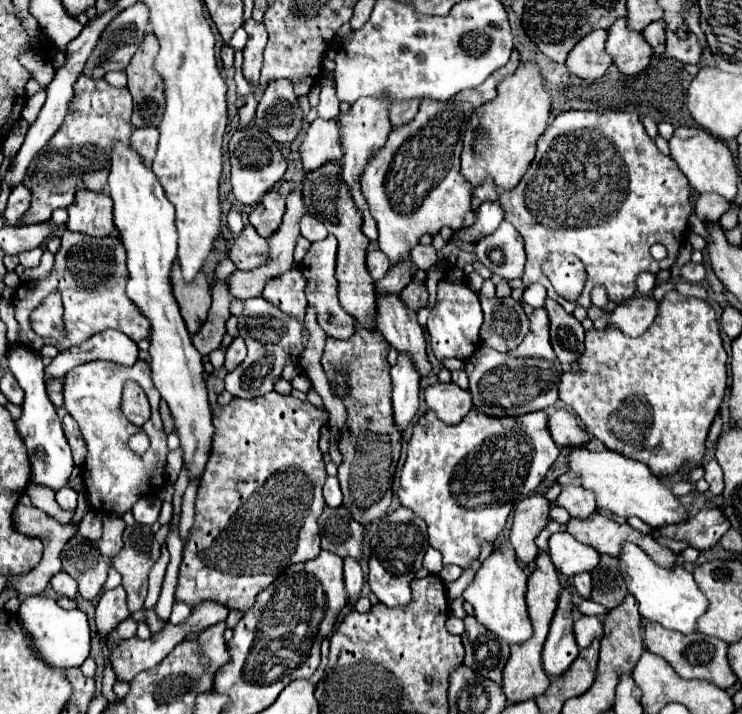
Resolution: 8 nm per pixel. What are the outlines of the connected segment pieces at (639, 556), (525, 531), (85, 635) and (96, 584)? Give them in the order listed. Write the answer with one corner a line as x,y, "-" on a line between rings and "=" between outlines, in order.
624,543
624,549
618,557
628,593
638,601
640,615
648,621
656,621
666,629
680,631
680,633
692,633
696,631
696,621
700,615
708,609
708,599
698,589
692,573
688,573
682,565
676,565
676,569
664,569
656,565
642,549
634,543
=
542,495
526,497
516,505
514,523
510,529
510,543
522,563
530,563
536,559
538,549
534,545
534,539
548,523
548,511
550,503
=
32,595
22,599
16,617
20,617
20,625
24,633
32,637
34,653
42,657
42,661
46,661
48,665
54,665
60,669
80,667
90,655
90,627
84,611
80,609
68,611
68,609
62,609
52,597
=
76,535
68,541
68,545
64,545
60,559
62,569
78,581
78,593
84,599
92,601
102,591
102,585
110,571
106,557
92,541

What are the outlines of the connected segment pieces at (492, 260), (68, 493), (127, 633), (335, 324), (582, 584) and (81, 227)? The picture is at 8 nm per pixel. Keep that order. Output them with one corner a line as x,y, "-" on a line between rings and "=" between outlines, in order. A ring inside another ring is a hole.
502,221
492,235
486,235
476,243
476,253
462,251
456,265
462,269
474,259
480,259
494,275
502,279
520,279
526,263
524,241
512,223
=
66,487
66,489
60,489
58,493
56,493
56,501
58,501
58,505
62,507
62,509
66,509
66,511
74,511
76,509
76,491
74,489
70,489
70,487
=
126,619
126,621
122,621
120,623
120,627
112,633
112,641
110,641
110,649
114,649
114,645
116,645
116,641
118,639
128,639
128,637
134,637
136,635
136,627
138,627
138,623
134,621
134,619
=
328,235
324,241
318,241
318,243
312,243
310,245
306,257
300,263
300,271
304,273
304,277
308,281
308,285
306,285
308,307
312,307
316,311
318,325
326,331
328,337
348,339
348,337
352,337
352,333
356,331
356,327
354,327
352,317
348,317
348,313
344,313
344,309
338,303
334,269
336,269
336,239
332,235
=
584,571
584,573
574,575
572,583
574,583
576,591
578,591
584,599
588,599
588,597
590,597
590,591
592,591
592,579
590,579
590,573
586,573
586,571
=
78,189
74,203
68,207
66,227
92,237
104,237
114,231
110,195
96,195
88,189

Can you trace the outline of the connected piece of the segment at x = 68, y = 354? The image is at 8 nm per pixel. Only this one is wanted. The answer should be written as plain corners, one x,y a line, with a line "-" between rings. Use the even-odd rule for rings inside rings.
100,331
92,335
88,341
58,353
48,367
44,367
44,377
64,377
72,367
88,363
88,361
112,361
126,367
132,367
138,361
136,343
120,331

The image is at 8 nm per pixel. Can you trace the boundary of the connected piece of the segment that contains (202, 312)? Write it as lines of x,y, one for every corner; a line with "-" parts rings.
176,261
172,267
172,289
174,289
174,297
180,305
180,313
186,321
186,327
188,327
190,335
194,335
208,317
210,283
202,271
196,275
196,281
186,283
180,273
180,265

